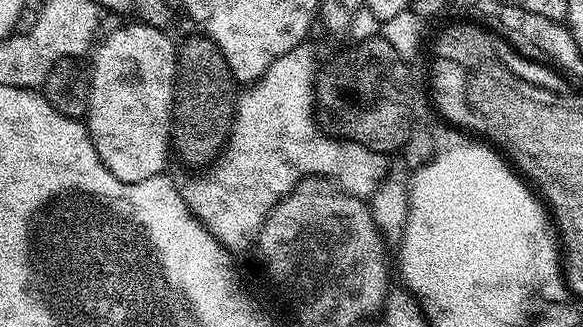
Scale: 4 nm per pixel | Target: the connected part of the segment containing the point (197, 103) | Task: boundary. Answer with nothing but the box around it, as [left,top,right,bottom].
[170,36,238,167]

